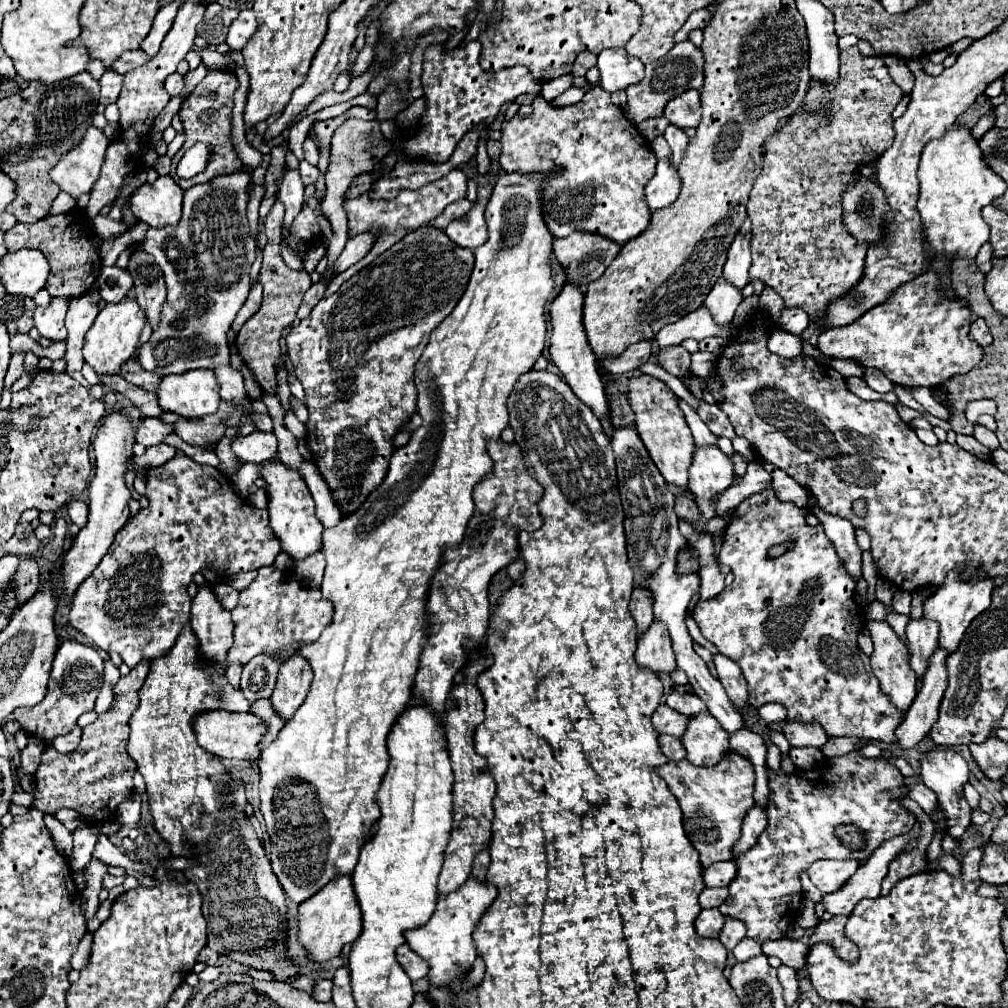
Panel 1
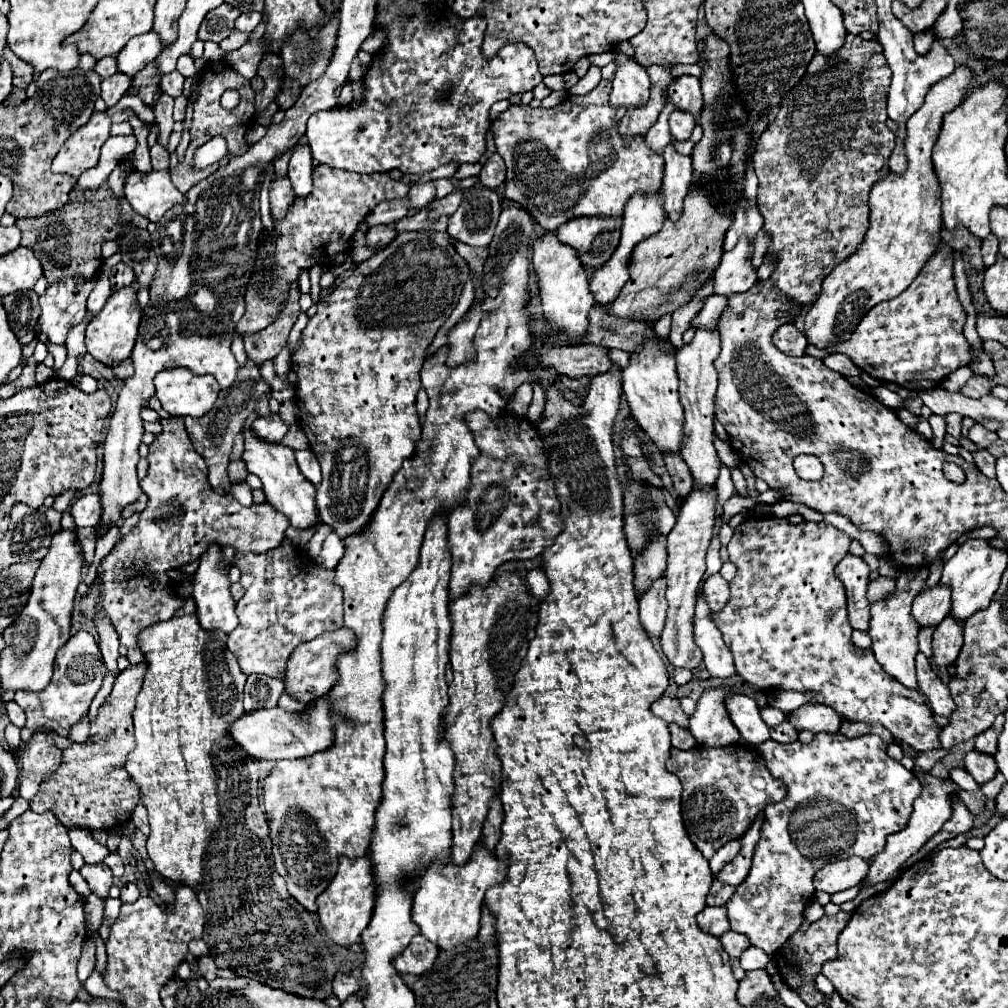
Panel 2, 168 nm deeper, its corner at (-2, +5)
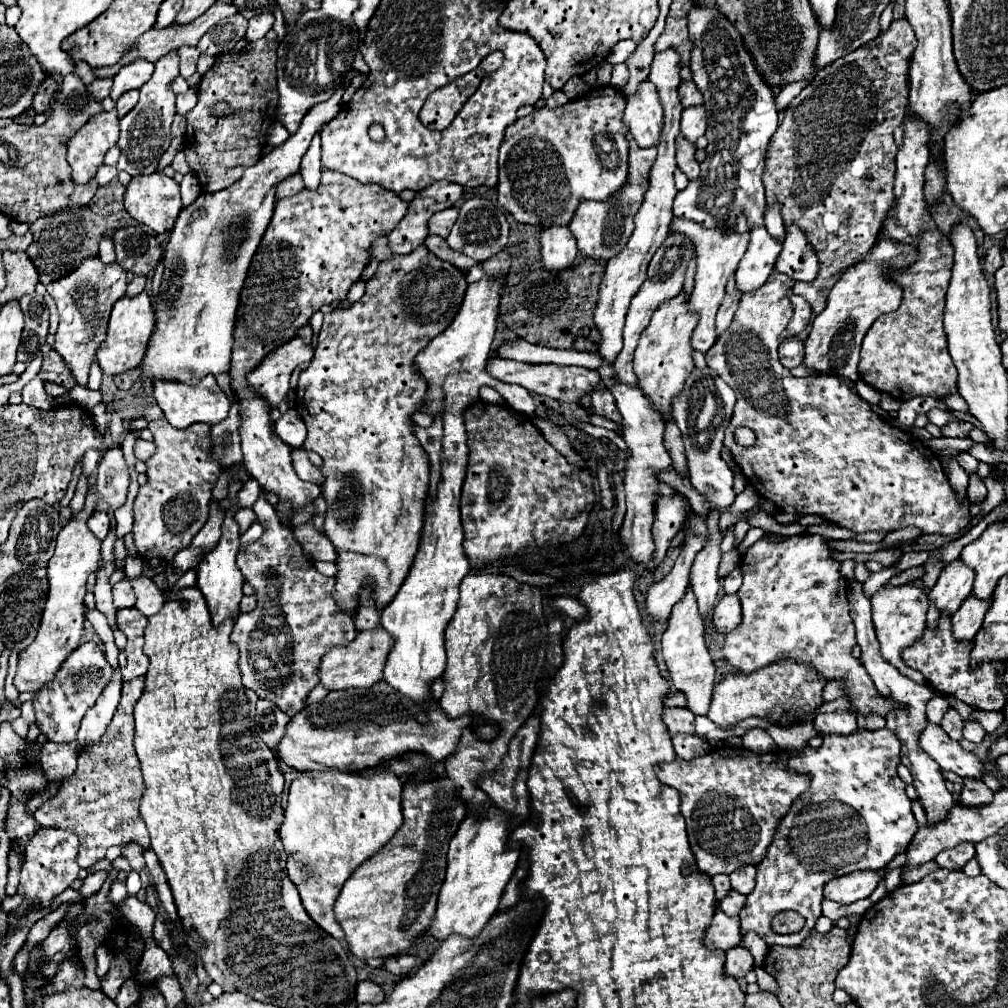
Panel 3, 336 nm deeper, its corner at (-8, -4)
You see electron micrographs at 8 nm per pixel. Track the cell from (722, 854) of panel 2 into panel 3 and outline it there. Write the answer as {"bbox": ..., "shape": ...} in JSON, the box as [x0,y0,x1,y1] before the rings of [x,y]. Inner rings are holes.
{"bbox":[711,874,731,904],"shape":[[[717,874],[717,878],[711,878],[713,882],[713,888],[715,888],[715,904],[721,902],[721,898],[725,898],[731,890],[731,884],[729,884],[729,876],[727,874]]]}

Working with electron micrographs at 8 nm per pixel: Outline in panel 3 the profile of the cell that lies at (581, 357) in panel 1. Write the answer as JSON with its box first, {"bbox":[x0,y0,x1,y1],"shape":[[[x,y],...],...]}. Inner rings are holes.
{"bbox":[541,226,577,270],"shape":[[[549,226],[541,230],[541,256],[543,266],[561,270],[575,264],[577,240],[567,226]]]}

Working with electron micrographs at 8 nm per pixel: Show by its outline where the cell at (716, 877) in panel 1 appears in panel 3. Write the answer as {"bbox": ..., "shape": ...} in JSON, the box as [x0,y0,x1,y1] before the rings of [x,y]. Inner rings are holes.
{"bbox":[729,866,755,894],"shape":[[[753,866],[735,870],[729,878],[731,878],[731,888],[739,894],[751,894],[755,888],[755,868]]]}

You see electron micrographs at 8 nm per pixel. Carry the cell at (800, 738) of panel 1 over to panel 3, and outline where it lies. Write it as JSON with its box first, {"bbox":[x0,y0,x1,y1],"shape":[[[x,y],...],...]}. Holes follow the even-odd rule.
{"bbox":[813,710,857,736],"shape":[[[835,710],[827,714],[817,714],[813,724],[819,728],[821,736],[825,734],[851,734],[857,730],[853,710]]]}

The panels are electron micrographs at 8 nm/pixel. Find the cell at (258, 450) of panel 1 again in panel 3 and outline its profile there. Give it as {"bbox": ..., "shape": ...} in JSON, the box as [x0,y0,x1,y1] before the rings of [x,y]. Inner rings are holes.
{"bbox":[275,408,307,448],"shape":[[[289,408],[275,424],[275,432],[277,436],[281,436],[281,440],[285,444],[289,444],[291,448],[301,448],[307,436],[307,428],[305,422],[301,420],[301,414],[295,408]]]}

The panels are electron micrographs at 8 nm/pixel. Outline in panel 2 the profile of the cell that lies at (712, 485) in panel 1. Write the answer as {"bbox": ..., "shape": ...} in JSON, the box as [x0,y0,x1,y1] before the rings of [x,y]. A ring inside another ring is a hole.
{"bbox":[661,485,717,669],"shape":[[[717,485],[693,487],[687,499],[681,505],[681,513],[677,515],[675,529],[667,535],[667,625],[661,633],[661,649],[673,667],[697,669],[703,663],[703,653],[693,641],[693,609],[697,603],[697,587],[705,573],[705,555],[713,537],[715,511],[717,511]]]}

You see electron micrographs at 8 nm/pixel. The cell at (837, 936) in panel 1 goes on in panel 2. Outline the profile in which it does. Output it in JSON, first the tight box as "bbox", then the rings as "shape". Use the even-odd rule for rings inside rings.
{"bbox":[775,911,851,1007],"shape":[[[839,911],[835,917],[821,917],[819,921],[811,923],[807,931],[797,931],[795,935],[789,937],[787,945],[783,945],[783,949],[779,949],[779,953],[775,953],[775,961],[777,961],[777,967],[779,967],[779,973],[783,977],[783,981],[801,995],[801,999],[809,1005],[809,1007],[815,1007],[819,1003],[823,1003],[825,995],[821,991],[815,989],[815,983],[813,983],[813,977],[819,973],[819,961],[823,963],[825,959],[835,959],[837,957],[837,935],[841,933],[841,929],[847,925],[851,913],[845,913],[845,911]]]}

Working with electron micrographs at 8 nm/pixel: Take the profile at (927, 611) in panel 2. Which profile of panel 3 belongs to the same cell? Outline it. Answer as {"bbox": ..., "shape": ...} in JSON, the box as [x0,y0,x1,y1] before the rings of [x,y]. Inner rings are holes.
{"bbox":[927,558,975,614],"shape":[[[961,558],[949,562],[937,580],[937,584],[927,592],[927,596],[937,604],[941,612],[955,614],[961,602],[971,594],[975,582],[975,572],[961,562]]]}

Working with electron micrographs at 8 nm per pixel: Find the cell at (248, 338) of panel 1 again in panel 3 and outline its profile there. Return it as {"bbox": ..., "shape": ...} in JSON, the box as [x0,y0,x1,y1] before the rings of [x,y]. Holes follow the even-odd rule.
{"bbox":[277,174,305,200],"shape":[[[293,174],[293,176],[285,178],[285,180],[277,186],[277,198],[279,198],[279,200],[281,200],[281,198],[289,198],[289,196],[301,192],[303,188],[305,188],[305,184],[303,184],[301,174]]]}

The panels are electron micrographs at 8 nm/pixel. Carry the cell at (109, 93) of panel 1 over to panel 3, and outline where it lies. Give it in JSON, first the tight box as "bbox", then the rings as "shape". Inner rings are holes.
{"bbox":[117,90,139,118],"shape":[[[131,90],[129,94],[123,94],[119,100],[117,100],[117,112],[119,112],[119,118],[123,118],[127,112],[131,112],[135,108],[139,100],[139,90]]]}

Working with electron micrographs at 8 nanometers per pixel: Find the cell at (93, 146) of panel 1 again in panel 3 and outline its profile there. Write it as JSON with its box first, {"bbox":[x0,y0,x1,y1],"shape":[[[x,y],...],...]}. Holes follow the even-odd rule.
{"bbox":[67,110,119,184],"shape":[[[117,110],[99,112],[67,142],[67,162],[73,168],[73,180],[87,184],[103,164],[105,152],[119,140]]]}

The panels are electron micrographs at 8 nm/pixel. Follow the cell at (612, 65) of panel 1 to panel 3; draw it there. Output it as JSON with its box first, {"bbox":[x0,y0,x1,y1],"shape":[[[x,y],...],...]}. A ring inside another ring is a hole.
{"bbox":[623,80,663,148],"shape":[[[649,80],[639,86],[637,94],[627,96],[627,108],[623,118],[637,146],[651,148],[661,142],[663,106],[661,106],[657,88]]]}

